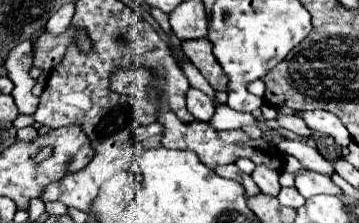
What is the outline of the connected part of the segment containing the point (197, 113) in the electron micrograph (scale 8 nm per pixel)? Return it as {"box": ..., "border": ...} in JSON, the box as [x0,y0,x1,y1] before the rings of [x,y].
{"box":[187,89,215,121],"border":[[[189,89],[187,93],[187,109],[197,121],[209,121],[215,115],[213,101],[199,89]]]}

